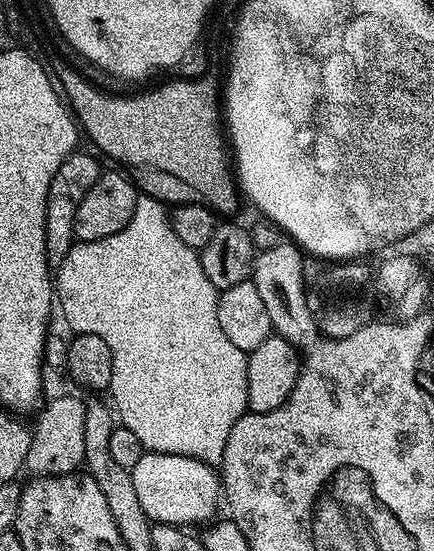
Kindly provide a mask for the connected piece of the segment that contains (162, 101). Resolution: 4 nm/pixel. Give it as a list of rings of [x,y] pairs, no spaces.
[[[57,54],[51,55],[51,60],[48,60],[48,68],[52,73],[53,79],[60,85],[61,95],[64,97],[65,103],[68,105],[79,129],[99,148],[97,151],[101,153],[103,157],[111,156],[111,161],[117,165],[121,160],[127,162],[133,161],[137,164],[155,164],[159,168],[165,168],[168,172],[174,172],[174,175],[180,176],[183,180],[190,181],[190,184],[194,184],[198,191],[203,192],[203,195],[207,196],[207,199],[214,201],[215,213],[221,214],[221,212],[234,212],[238,208],[238,196],[240,197],[240,184],[236,179],[235,169],[232,167],[232,152],[228,147],[228,136],[224,131],[224,112],[220,107],[220,84],[217,84],[213,80],[210,74],[205,74],[198,79],[185,79],[175,78],[171,84],[162,84],[159,88],[154,88],[151,92],[142,92],[139,96],[118,96],[122,94],[111,94],[109,91],[100,90],[97,83],[90,83],[85,80],[80,72],[73,69],[72,66],[61,59]]]

